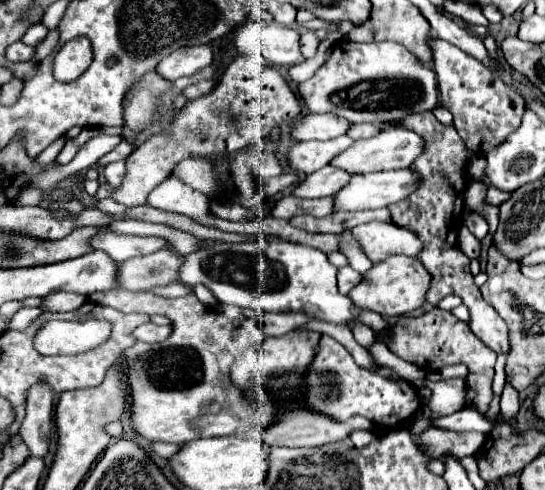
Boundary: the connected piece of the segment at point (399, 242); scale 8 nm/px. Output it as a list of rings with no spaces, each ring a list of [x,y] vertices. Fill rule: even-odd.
[[[380,221],[354,227],[352,237],[374,265],[390,253],[416,257],[423,249],[423,243],[411,231]]]

